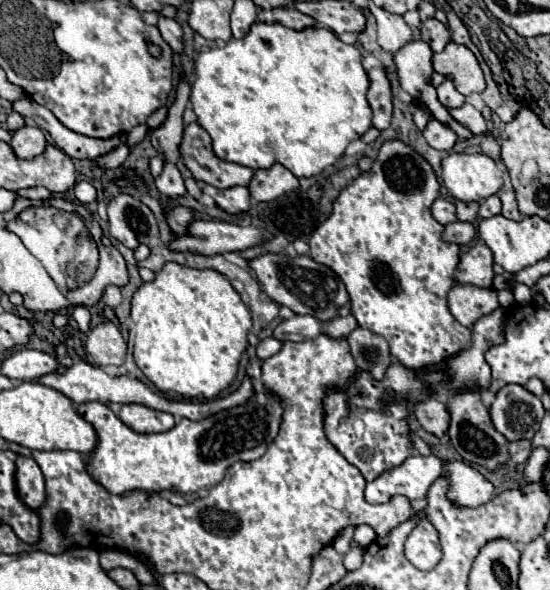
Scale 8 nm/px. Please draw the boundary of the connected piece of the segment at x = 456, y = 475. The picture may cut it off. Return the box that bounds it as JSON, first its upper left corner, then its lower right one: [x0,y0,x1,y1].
[443,460,493,508]

